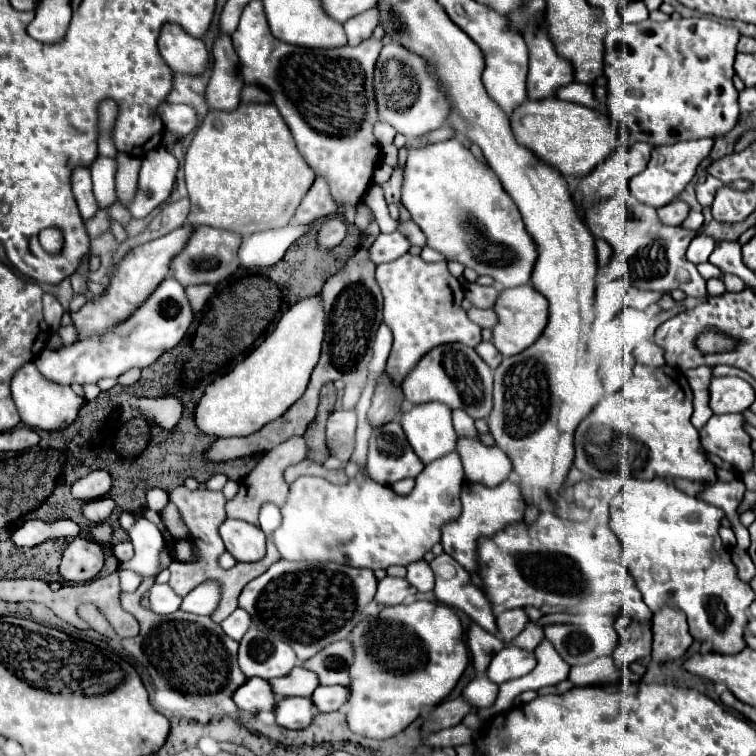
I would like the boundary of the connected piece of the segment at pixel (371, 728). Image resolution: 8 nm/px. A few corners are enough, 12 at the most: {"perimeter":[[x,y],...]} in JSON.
{"perimeter":[[442,603],[384,607],[350,635],[348,725],[388,739],[468,665]]}

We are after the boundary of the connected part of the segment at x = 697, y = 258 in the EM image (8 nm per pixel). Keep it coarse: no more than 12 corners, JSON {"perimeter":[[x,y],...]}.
{"perimeter":[[700,235],[686,251],[694,265],[708,261],[714,251],[714,237]]}

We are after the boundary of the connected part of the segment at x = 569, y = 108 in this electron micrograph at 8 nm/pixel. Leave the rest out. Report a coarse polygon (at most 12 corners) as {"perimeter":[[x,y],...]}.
{"perimeter":[[556,97],[510,115],[520,143],[564,177],[588,175],[624,127]]}

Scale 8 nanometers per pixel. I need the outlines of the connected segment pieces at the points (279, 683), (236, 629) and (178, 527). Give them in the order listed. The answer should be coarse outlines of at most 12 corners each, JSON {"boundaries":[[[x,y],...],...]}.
{"boundaries":[[[306,667],[270,679],[276,697],[310,697],[320,685]],[[236,609],[220,627],[240,641],[250,627],[250,615]],[[168,503],[162,511],[168,533],[176,541],[188,539],[178,507]]]}

